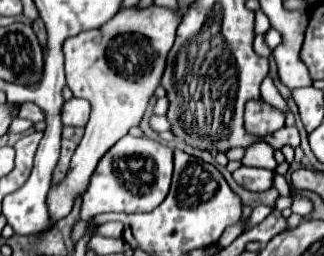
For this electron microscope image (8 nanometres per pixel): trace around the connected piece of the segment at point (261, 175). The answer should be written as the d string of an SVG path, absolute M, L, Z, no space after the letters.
M242 166L232 176L242 188L246 188L250 192L264 192L264 190L272 188L272 180L274 180L274 172L272 170L248 168L248 166Z

